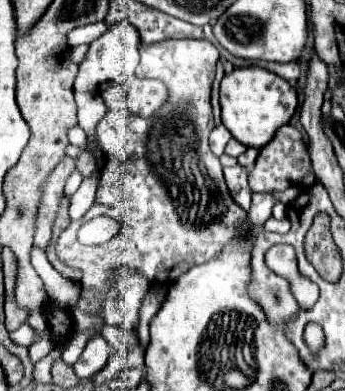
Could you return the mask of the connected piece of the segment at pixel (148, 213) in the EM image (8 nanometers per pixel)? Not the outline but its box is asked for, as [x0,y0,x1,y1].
[55,39,249,299]

